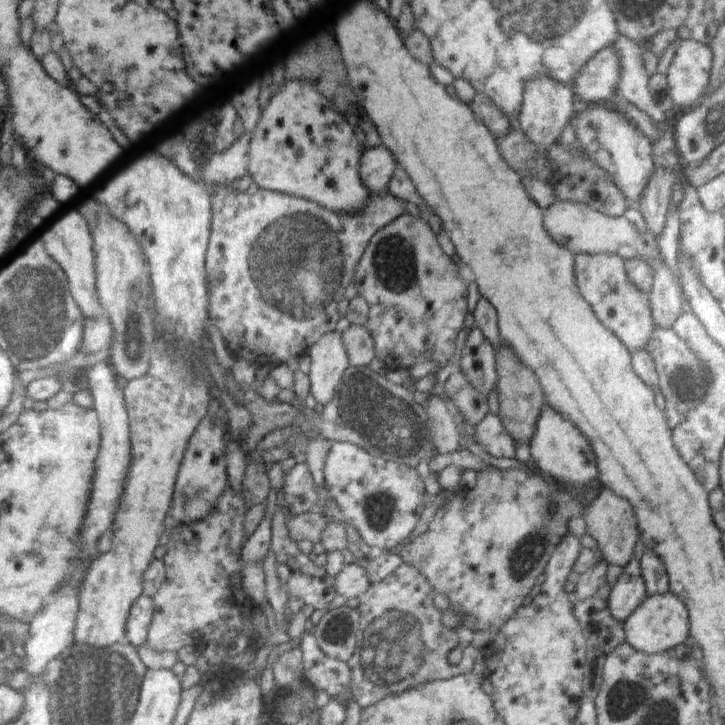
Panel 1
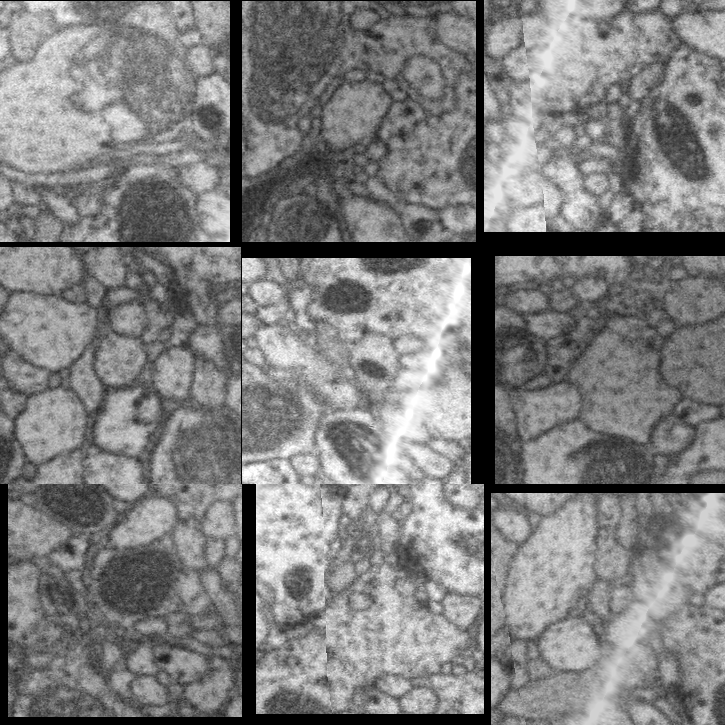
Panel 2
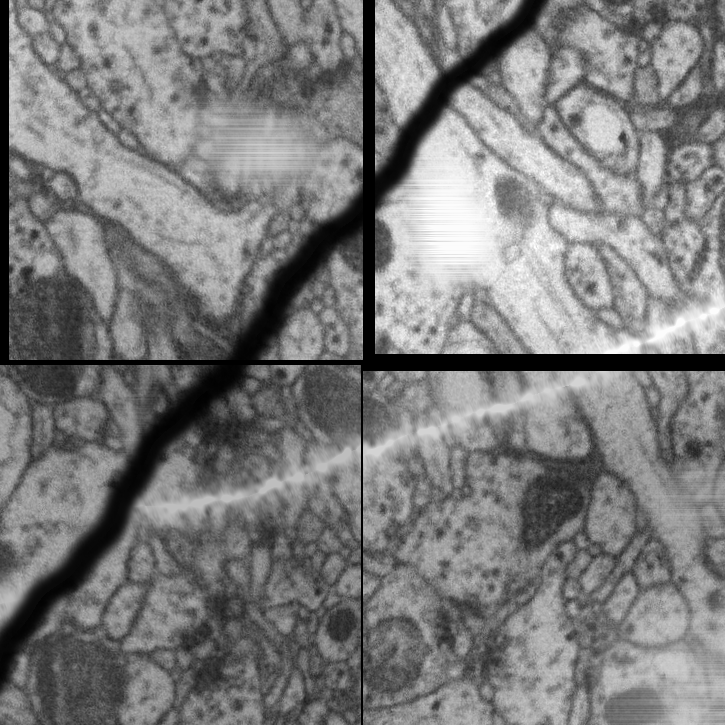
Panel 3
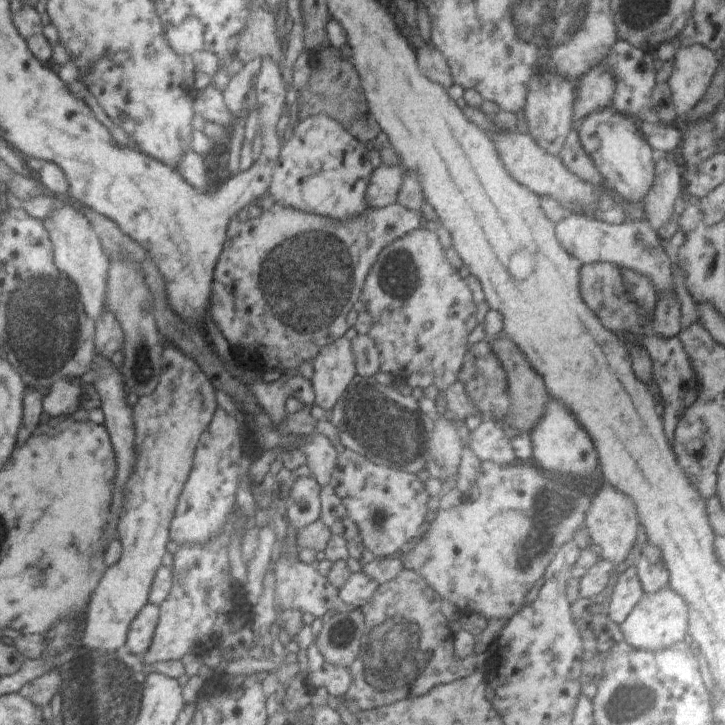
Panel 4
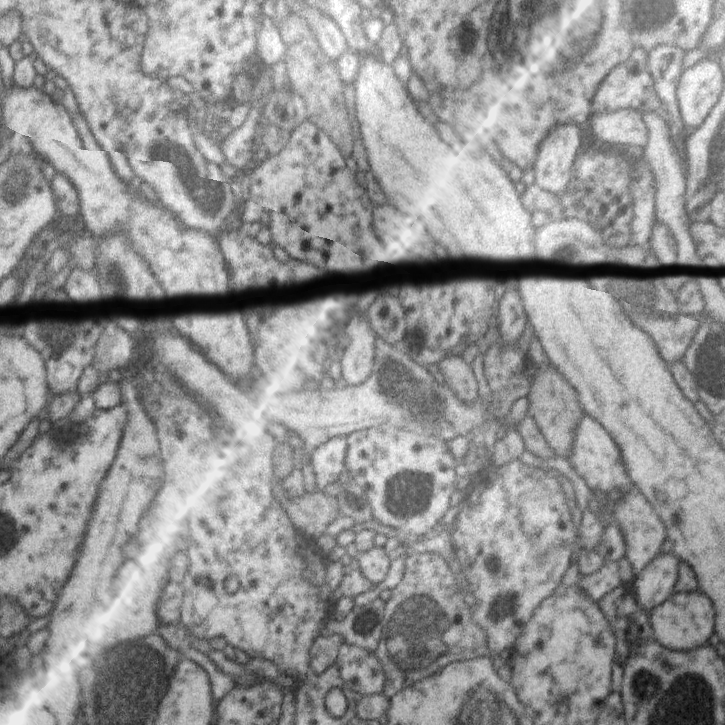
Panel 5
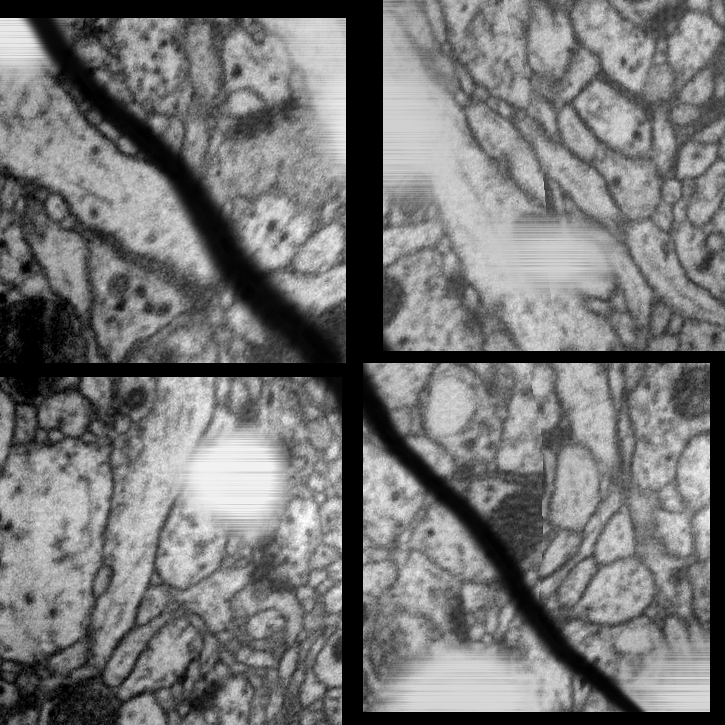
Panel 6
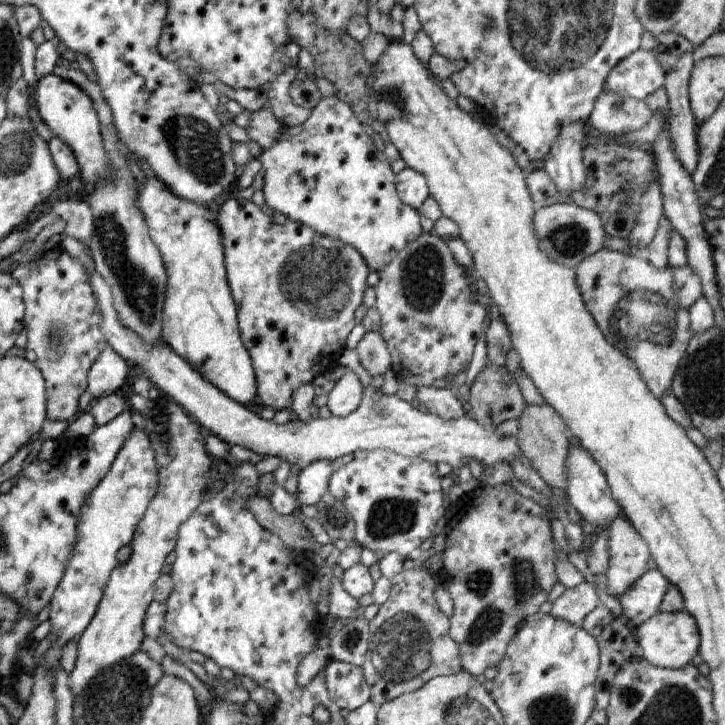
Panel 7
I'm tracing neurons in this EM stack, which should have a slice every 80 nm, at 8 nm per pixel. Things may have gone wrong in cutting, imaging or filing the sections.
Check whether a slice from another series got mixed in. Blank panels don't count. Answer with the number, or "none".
2

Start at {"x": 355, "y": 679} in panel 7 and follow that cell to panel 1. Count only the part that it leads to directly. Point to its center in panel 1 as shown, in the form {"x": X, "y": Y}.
{"x": 320, "y": 673}

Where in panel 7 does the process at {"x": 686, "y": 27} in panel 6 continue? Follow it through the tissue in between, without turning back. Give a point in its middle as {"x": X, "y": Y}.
{"x": 710, "y": 81}

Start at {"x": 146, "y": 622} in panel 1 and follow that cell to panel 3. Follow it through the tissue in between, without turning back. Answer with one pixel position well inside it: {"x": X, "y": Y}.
{"x": 119, "y": 619}

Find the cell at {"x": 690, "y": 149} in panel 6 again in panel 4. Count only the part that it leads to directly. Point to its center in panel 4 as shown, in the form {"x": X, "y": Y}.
{"x": 698, "y": 182}

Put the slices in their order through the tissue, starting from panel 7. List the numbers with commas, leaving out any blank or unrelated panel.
7, 5, 1, 4, 3, 6

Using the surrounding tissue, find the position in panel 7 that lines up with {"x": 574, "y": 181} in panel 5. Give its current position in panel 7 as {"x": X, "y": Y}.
{"x": 579, "y": 168}

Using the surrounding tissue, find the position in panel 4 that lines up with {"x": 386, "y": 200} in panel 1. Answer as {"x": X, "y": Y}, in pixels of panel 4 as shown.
{"x": 399, "y": 216}

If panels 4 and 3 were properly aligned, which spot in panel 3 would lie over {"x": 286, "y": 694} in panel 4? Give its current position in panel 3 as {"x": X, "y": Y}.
{"x": 287, "y": 689}

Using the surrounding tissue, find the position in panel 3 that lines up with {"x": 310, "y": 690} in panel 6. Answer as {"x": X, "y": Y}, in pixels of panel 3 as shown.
{"x": 312, "y": 665}

